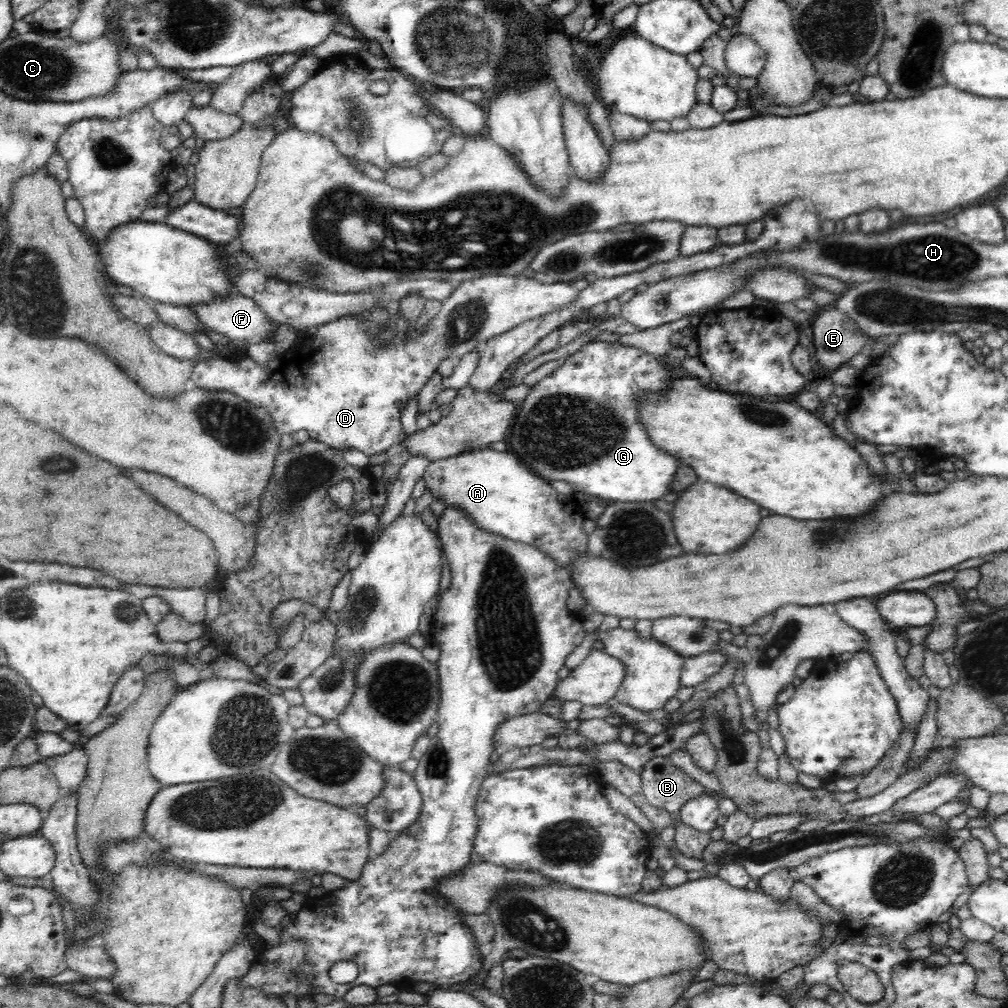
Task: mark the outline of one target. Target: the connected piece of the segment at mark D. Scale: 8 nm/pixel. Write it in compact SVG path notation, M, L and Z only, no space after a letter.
M490 274L461 282L455 290L442 300L437 315L424 326L421 335L415 340L407 336L390 346L374 344L369 330L361 330L361 320L354 316L340 317L317 327L314 338L305 336L299 343L282 353L274 355L265 365L259 365L246 354L235 354L230 358L212 356L193 366L189 385L208 391L218 390L234 393L256 407L270 411L273 428L282 435L293 435L298 431L308 431L309 437L328 447L356 448L372 455L385 452L398 446L406 436L400 417L406 410L406 402L426 386L430 376L442 359L449 357L458 360L476 346L482 346L493 336L508 332L511 328L532 320L548 312L556 312L578 298L578 288L570 283L556 281L551 284L540 283L534 278Z

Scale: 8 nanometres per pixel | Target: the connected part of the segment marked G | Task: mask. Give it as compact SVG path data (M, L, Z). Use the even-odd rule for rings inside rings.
M590 341L581 349L573 350L564 364L531 386L506 439L507 444L510 442L508 450L522 458L539 477L548 481L564 480L584 494L618 502L660 500L670 491L670 482L674 480L680 460L650 441L646 427L638 420L635 400L646 394L666 394L672 382L668 369L662 368L656 357L642 348Z

